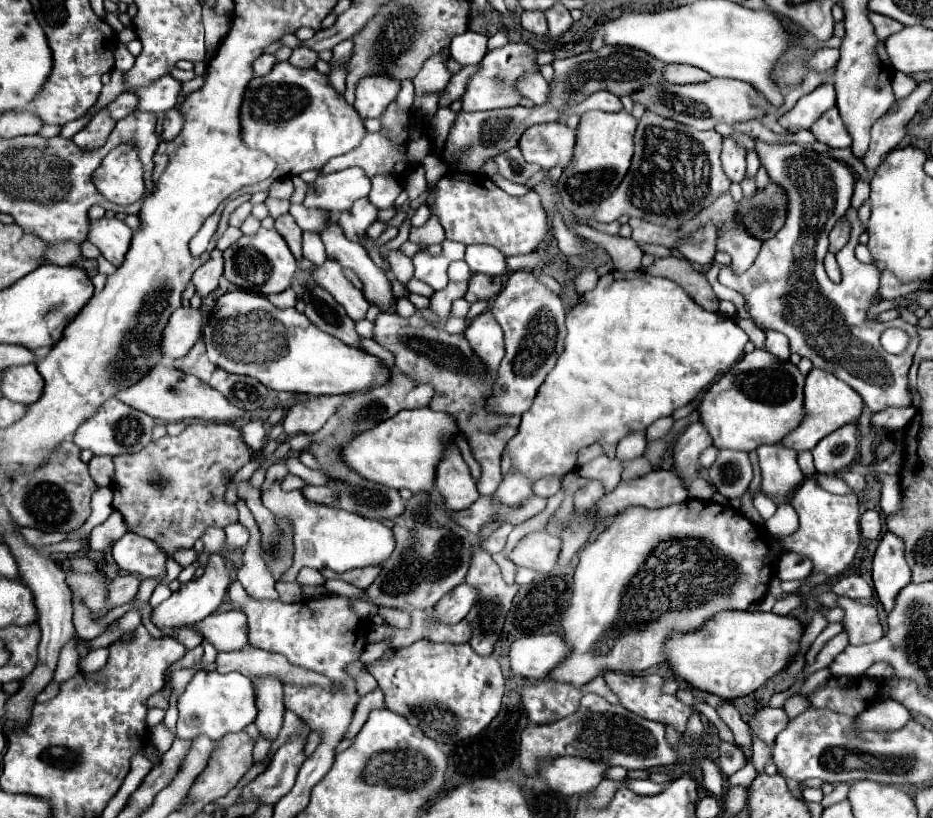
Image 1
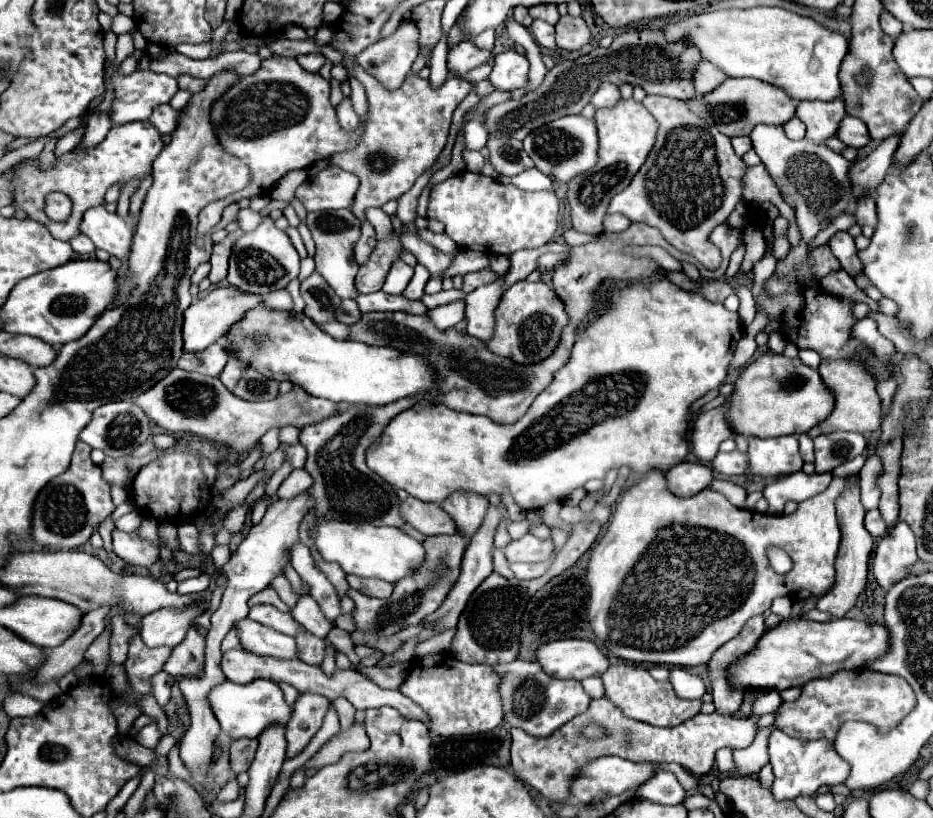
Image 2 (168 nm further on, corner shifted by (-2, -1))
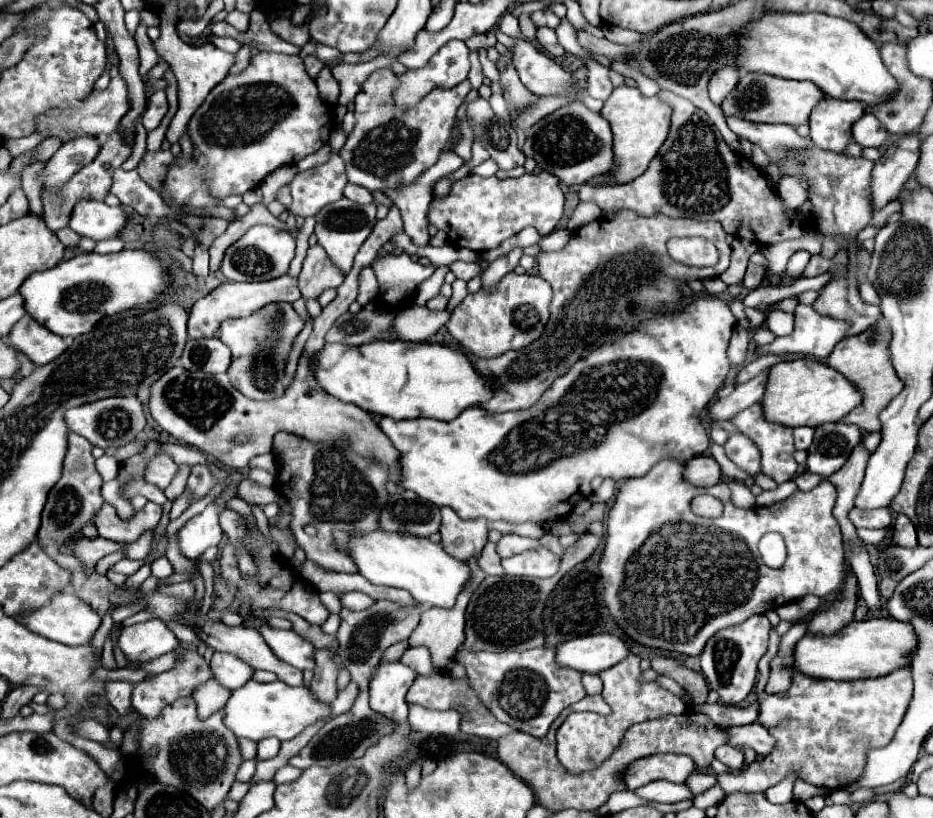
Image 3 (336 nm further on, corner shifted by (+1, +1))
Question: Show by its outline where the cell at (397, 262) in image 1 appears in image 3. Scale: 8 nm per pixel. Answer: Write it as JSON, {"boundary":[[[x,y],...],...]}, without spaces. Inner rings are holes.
{"boundary":[[[351,182],[345,186],[343,196],[347,196],[349,200],[353,200],[357,204],[369,204],[369,202],[373,202],[373,196],[371,196],[369,190],[365,190],[363,186],[353,186]]]}

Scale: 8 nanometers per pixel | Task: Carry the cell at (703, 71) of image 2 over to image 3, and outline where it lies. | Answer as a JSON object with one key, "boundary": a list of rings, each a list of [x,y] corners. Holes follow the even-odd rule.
{"boundary":[[[721,68],[713,74],[709,82],[709,96],[715,104],[721,104],[739,82],[739,72],[735,68]]]}

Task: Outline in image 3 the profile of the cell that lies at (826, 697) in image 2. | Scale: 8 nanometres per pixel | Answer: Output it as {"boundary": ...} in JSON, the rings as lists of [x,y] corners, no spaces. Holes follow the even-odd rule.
{"boundary":[[[899,668],[887,676],[881,676],[881,678],[849,680],[849,682],[811,678],[801,672],[795,672],[793,684],[787,692],[759,696],[759,718],[757,720],[775,738],[773,752],[769,756],[765,756],[763,762],[753,762],[741,774],[733,774],[733,772],[717,774],[719,786],[723,788],[725,794],[765,792],[769,786],[779,784],[785,776],[795,772],[799,780],[809,782],[813,786],[821,786],[821,788],[829,788],[829,790],[847,788],[853,780],[857,780],[861,776],[867,752],[871,748],[883,748],[893,740],[893,734],[909,708],[911,694],[913,694],[913,678],[911,678],[909,668]]]}

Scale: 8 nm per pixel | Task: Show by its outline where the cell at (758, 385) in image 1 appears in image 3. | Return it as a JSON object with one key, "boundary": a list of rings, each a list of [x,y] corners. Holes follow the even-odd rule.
{"boundary":[[[801,358],[791,362],[781,362],[771,368],[767,392],[761,400],[765,418],[769,422],[779,422],[783,426],[821,426],[825,422],[839,422],[845,414],[849,414],[853,408],[857,408],[863,400],[863,394],[849,382],[845,376],[831,366]]]}

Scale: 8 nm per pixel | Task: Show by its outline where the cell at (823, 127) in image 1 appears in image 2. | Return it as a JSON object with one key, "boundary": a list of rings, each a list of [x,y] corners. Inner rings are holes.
{"boundary":[[[846,116],[840,122],[840,128],[836,130],[836,138],[840,138],[846,146],[852,146],[852,148],[862,148],[870,142],[866,124],[858,118],[852,118],[852,116]]]}

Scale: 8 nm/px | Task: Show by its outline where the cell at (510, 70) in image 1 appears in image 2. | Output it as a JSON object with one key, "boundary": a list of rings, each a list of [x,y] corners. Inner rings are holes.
{"boundary":[[[508,50],[496,56],[496,64],[488,76],[490,84],[496,90],[516,90],[524,86],[526,82],[526,72],[528,72],[528,60],[526,56]]]}

